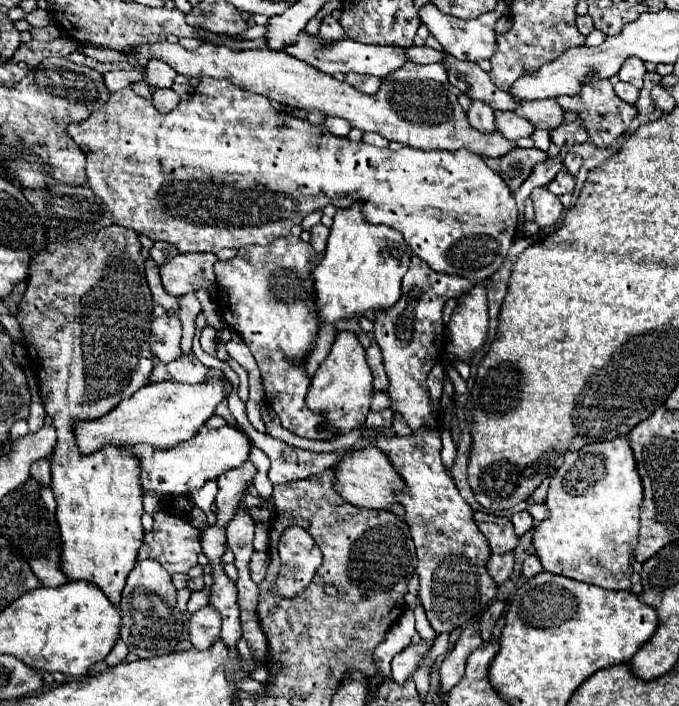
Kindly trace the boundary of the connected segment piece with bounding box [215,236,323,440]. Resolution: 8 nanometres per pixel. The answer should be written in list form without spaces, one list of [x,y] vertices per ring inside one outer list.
[[[295,236],[279,238],[267,246],[239,248],[235,258],[215,262],[223,320],[231,330],[243,336],[255,356],[269,406],[289,432],[313,440],[321,440],[323,430],[319,430],[321,418],[305,406],[311,380],[305,368],[293,366],[291,360],[301,354],[305,356],[315,346],[319,324],[315,316],[311,316],[315,308],[311,272],[317,262],[319,256],[313,246]]]

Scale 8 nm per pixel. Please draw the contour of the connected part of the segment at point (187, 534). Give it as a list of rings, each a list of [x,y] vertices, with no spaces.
[[[159,510],[153,516],[155,524],[153,524],[153,532],[147,532],[143,536],[143,546],[139,550],[139,560],[151,558],[155,562],[159,562],[169,574],[181,572],[187,574],[189,568],[193,568],[197,564],[197,556],[201,552],[201,544],[199,544],[199,528],[191,526],[189,518],[181,518],[175,516],[171,510]]]

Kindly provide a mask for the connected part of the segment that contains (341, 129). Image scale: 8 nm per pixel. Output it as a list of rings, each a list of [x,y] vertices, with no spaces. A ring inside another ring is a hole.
[[[329,116],[329,118],[325,120],[325,126],[327,126],[327,130],[329,130],[331,134],[335,134],[335,136],[347,136],[349,130],[351,130],[351,124],[347,124],[347,120],[337,118],[337,116]]]

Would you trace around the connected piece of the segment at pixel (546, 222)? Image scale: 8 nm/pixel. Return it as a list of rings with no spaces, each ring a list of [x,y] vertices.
[[[535,188],[531,192],[531,200],[535,206],[535,222],[539,228],[551,228],[559,222],[563,204],[555,194],[551,194],[547,188]]]

